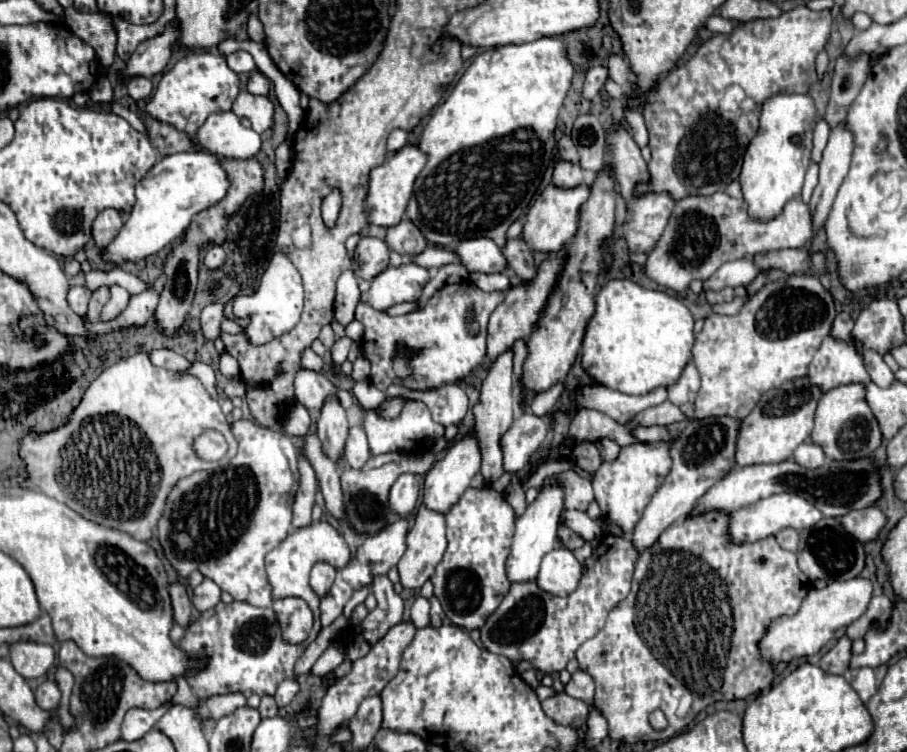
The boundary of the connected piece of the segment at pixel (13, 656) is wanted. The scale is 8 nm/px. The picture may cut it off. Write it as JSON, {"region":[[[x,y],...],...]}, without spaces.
{"region":[[[14,642],[10,646],[10,662],[26,680],[40,678],[54,664],[54,648],[38,642]]]}

